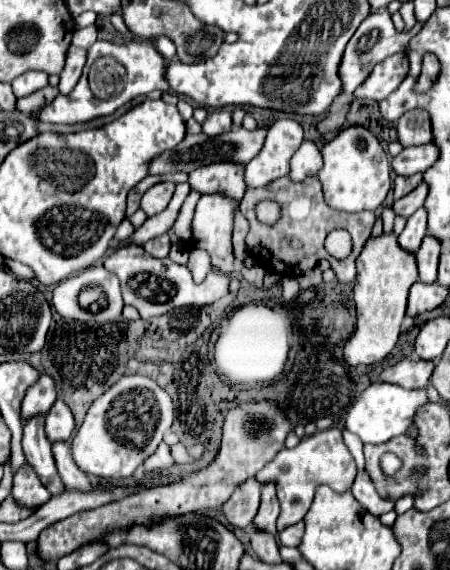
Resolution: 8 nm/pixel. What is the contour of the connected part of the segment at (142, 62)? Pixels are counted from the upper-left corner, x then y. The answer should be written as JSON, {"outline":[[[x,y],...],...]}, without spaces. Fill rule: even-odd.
{"outline":[[[134,38],[126,44],[98,40],[88,50],[88,62],[76,88],[66,96],[58,94],[50,104],[42,106],[34,118],[52,124],[76,124],[98,116],[108,116],[140,94],[148,94],[152,90],[168,90],[168,84],[164,84],[164,64],[164,58],[154,50],[150,40]]]}

